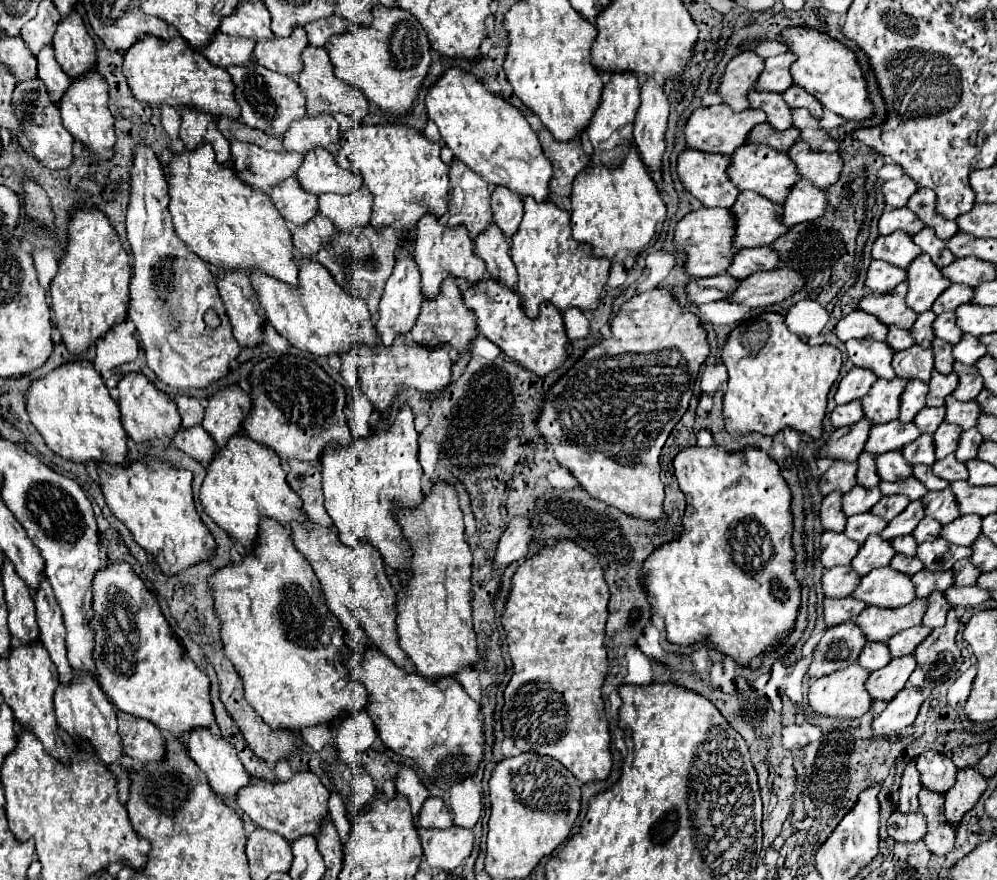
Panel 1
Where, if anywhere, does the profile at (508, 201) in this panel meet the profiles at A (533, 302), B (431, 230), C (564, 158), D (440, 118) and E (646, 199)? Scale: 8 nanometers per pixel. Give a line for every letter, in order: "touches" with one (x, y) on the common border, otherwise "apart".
A: touches (520, 220)
B: apart
C: apart
D: touches (509, 191)
E: apart

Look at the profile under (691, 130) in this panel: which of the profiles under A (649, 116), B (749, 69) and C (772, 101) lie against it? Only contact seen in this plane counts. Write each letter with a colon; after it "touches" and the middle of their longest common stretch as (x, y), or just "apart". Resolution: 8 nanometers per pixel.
A: apart
B: touches (733, 109)
C: touches (761, 110)

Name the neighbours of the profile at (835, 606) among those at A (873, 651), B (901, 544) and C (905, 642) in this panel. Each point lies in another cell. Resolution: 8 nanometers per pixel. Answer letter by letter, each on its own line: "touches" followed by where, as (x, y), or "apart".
A: apart
B: apart
C: apart

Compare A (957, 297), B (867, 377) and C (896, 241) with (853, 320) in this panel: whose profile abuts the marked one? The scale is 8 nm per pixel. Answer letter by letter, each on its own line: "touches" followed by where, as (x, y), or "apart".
A: apart
B: apart
C: apart

